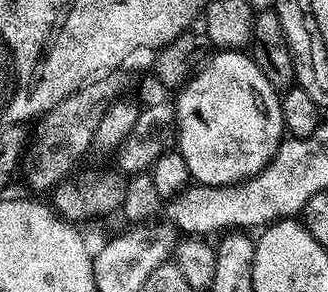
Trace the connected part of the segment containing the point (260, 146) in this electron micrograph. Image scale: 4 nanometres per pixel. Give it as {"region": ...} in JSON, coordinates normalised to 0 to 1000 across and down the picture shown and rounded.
{"region":[[[671,171],[665,182],[646,185],[643,199],[631,205],[628,223],[576,274],[570,295],[555,301],[543,315],[543,325],[546,342],[534,339],[527,353],[537,387],[540,510],[552,524],[552,538],[564,538],[564,565],[576,565],[576,592],[598,630],[625,640],[689,640],[735,627],[744,613],[759,613],[768,599],[790,596],[811,572],[814,555],[835,538],[838,514],[851,507],[854,490],[869,473],[863,404],[857,401],[854,315],[808,271],[808,253],[796,250],[796,236],[777,219],[768,192],[744,182],[738,171]]]}

